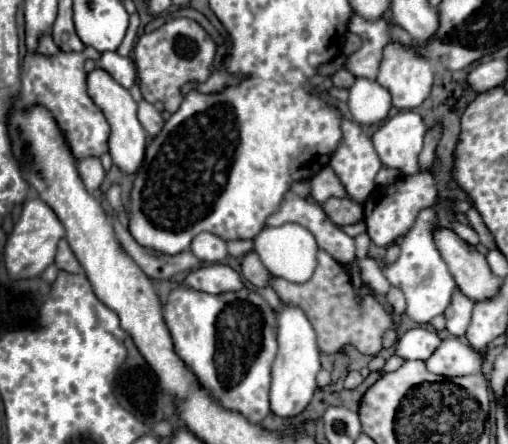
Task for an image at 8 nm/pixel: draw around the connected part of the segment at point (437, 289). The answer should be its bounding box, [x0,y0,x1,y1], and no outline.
[383,208,457,324]

